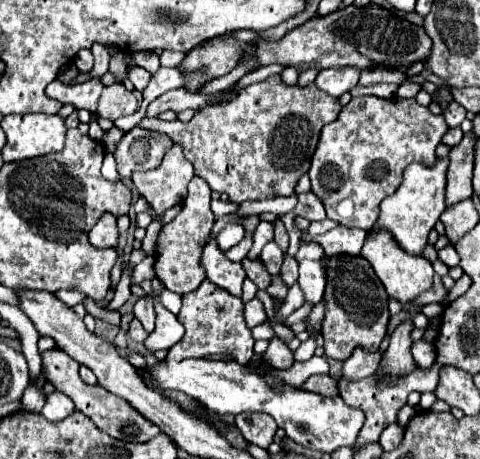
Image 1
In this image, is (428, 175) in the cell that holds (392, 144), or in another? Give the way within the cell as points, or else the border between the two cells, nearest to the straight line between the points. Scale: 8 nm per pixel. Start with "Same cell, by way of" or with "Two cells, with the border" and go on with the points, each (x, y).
Two cells, with the border (372, 230), (379, 218), (382, 200), (394, 194), (400, 187), (406, 168), (413, 163), (433, 166), (437, 158)

